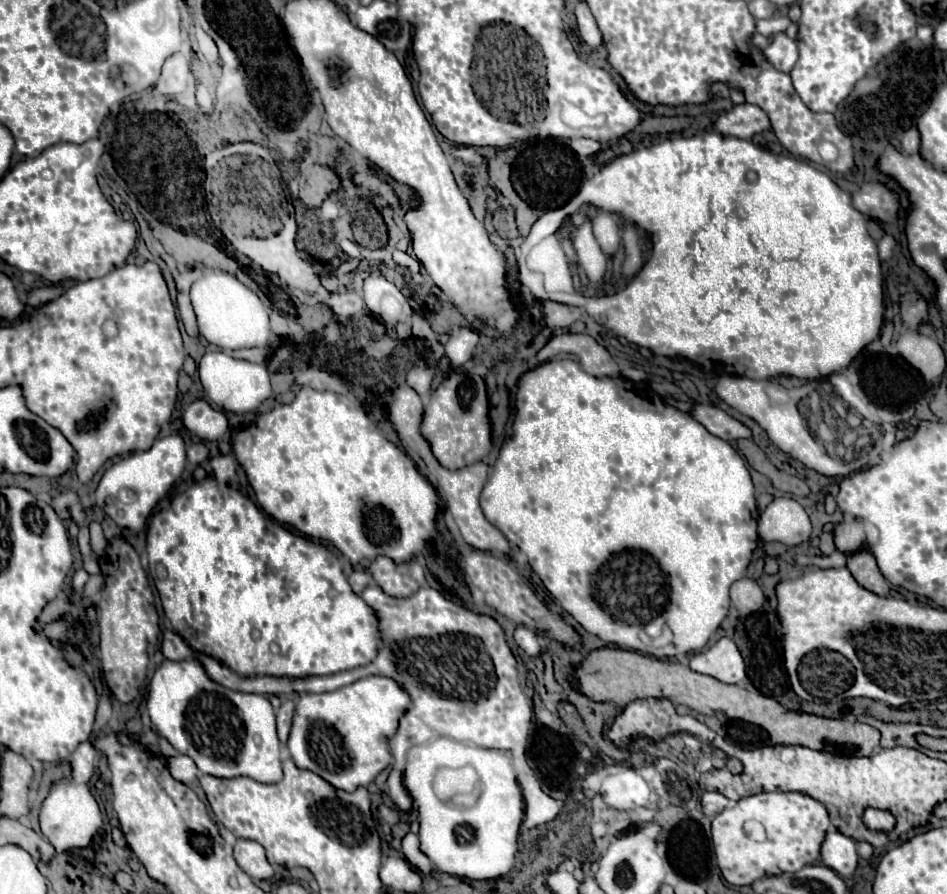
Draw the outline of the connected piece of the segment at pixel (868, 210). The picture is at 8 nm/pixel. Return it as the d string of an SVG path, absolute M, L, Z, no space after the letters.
M864 183L858 193L852 195L852 203L858 211L884 223L896 219L896 193L890 193L884 185Z

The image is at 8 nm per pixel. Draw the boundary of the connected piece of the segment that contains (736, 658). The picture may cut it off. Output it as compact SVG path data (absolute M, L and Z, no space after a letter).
M728 637L718 639L706 651L694 653L690 657L690 667L698 673L716 677L722 683L740 683L746 677L744 659L736 643Z

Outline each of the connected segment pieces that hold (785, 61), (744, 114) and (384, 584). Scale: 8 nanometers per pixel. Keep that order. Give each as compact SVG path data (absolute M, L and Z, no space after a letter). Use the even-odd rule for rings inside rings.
M776 33L772 43L764 49L766 59L782 73L790 73L794 63L798 61L796 41L790 39L786 33Z
M750 103L734 105L730 111L722 113L714 125L714 129L722 135L732 135L738 139L752 139L756 133L770 129L768 115Z
M378 555L370 565L370 573L382 591L392 597L408 597L426 585L418 557L408 563L396 563L386 555Z

